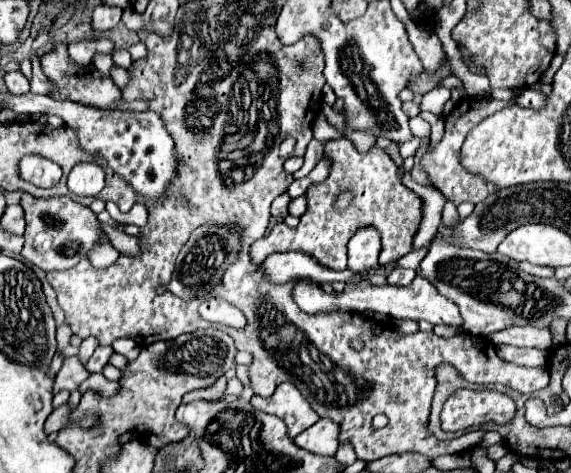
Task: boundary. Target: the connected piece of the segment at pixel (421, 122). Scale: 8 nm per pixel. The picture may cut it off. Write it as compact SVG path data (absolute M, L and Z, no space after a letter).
M416 116L416 118L410 120L410 128L412 128L412 134L414 134L416 138L426 138L426 136L430 136L430 124L428 124L424 118L420 118L420 116Z

